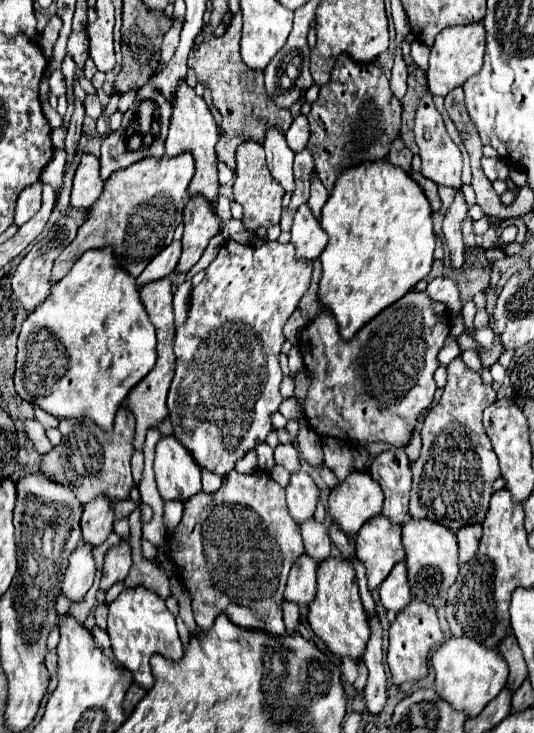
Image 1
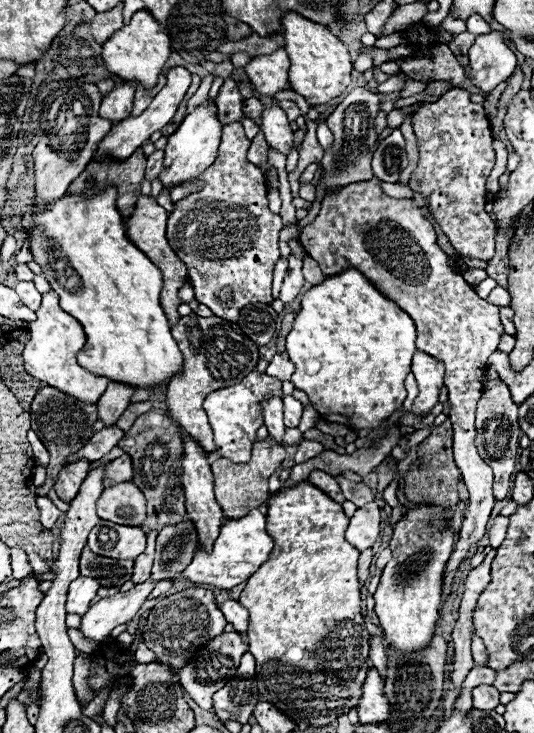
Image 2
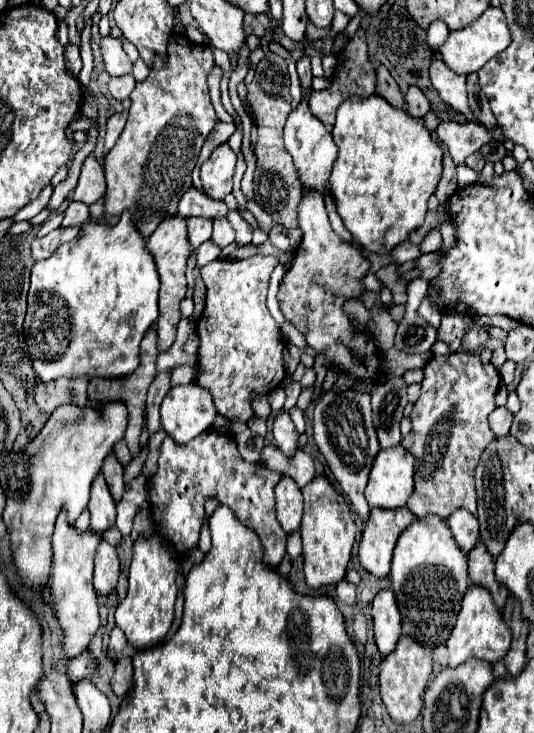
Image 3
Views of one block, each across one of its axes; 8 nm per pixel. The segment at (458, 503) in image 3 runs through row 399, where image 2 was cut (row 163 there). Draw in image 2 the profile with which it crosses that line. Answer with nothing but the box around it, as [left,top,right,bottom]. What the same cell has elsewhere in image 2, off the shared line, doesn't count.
[410,88,496,260]

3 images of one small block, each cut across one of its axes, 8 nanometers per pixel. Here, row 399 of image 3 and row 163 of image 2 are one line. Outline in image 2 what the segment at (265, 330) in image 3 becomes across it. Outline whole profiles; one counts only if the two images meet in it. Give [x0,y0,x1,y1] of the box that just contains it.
[168,122,282,322]

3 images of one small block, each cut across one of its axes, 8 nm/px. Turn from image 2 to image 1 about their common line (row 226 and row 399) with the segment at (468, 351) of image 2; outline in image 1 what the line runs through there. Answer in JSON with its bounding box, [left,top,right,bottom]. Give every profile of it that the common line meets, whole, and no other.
[300,290,450,448]

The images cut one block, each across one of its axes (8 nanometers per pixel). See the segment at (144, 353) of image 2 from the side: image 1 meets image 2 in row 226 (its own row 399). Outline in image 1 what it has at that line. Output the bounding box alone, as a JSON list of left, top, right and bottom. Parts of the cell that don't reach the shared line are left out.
[14,248,156,432]

